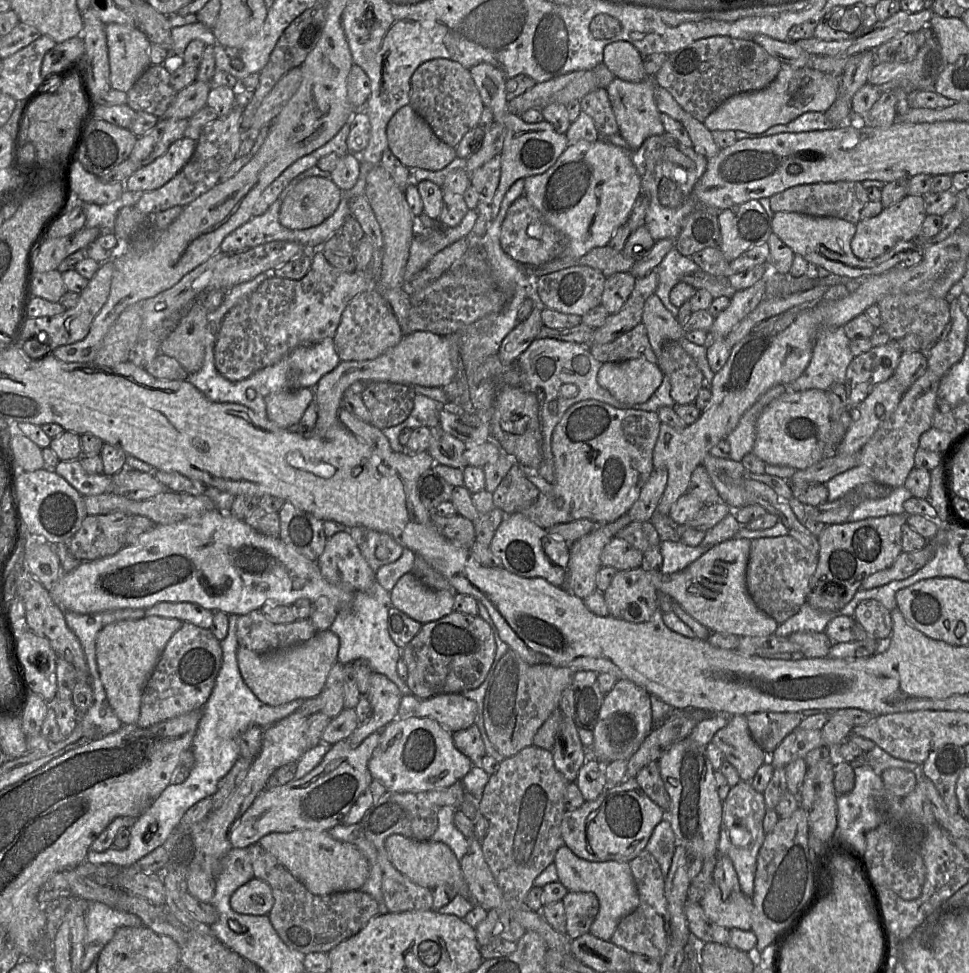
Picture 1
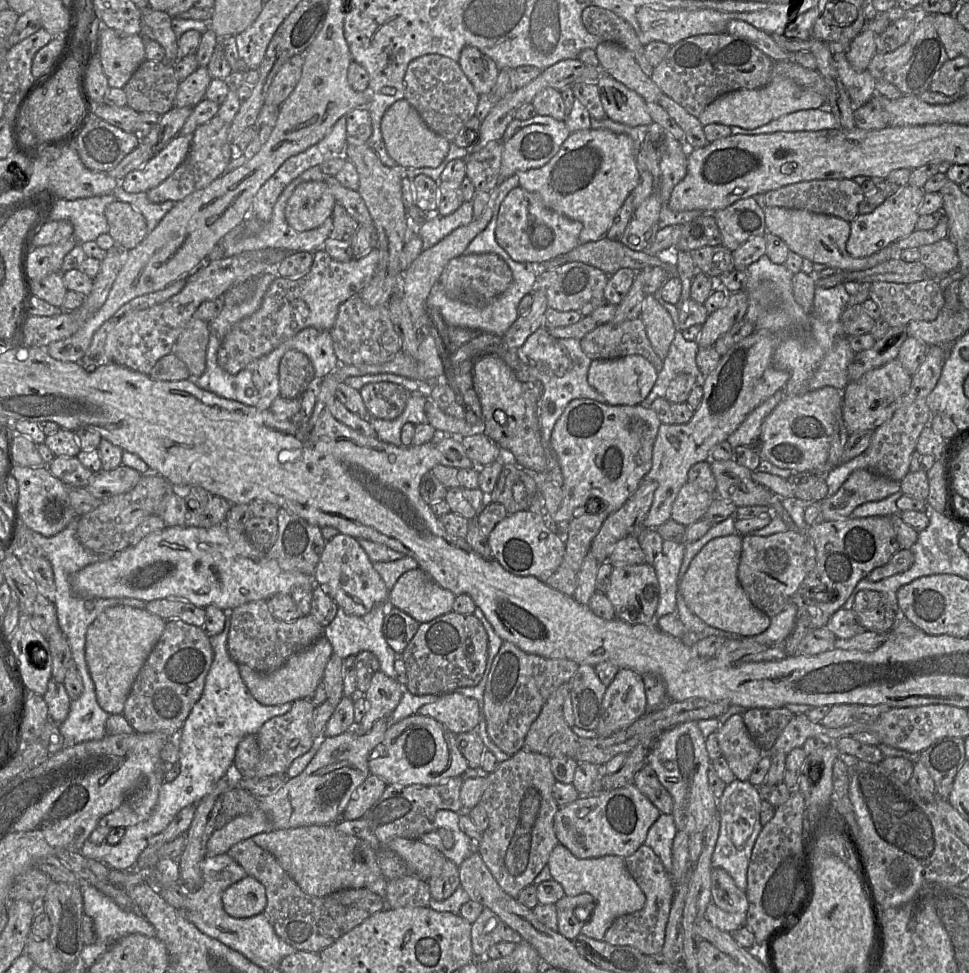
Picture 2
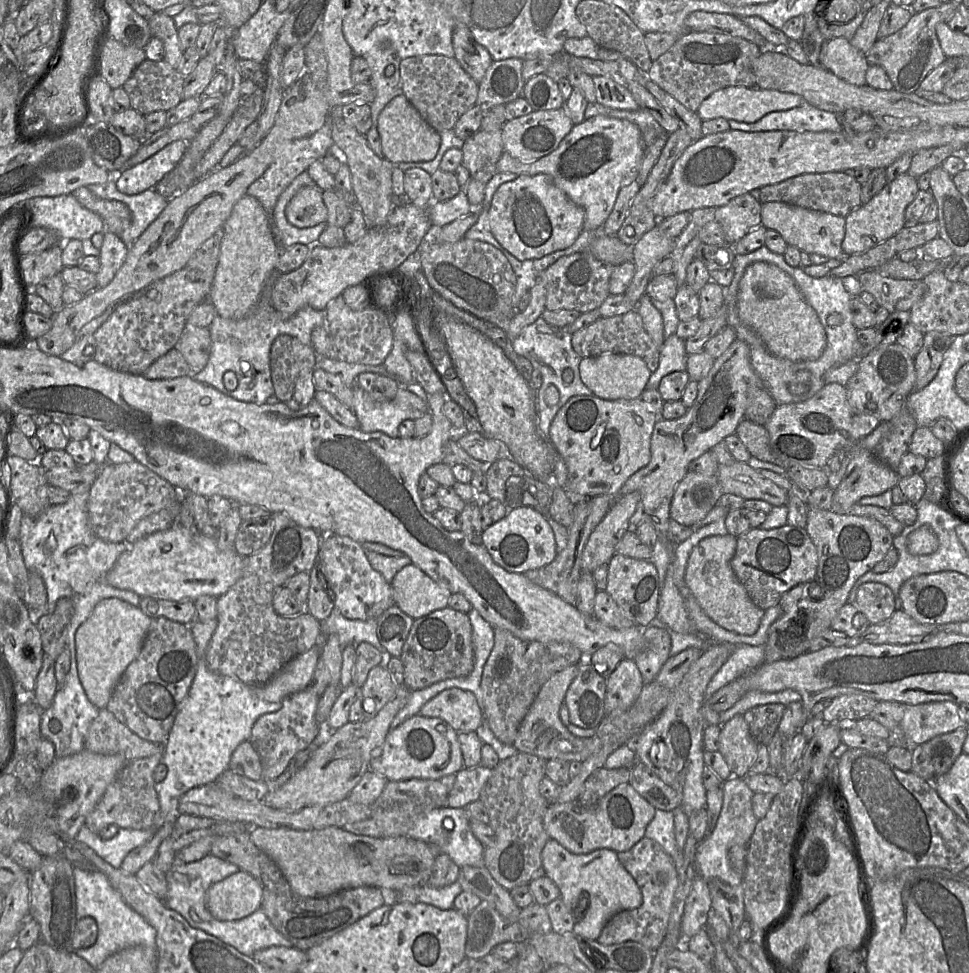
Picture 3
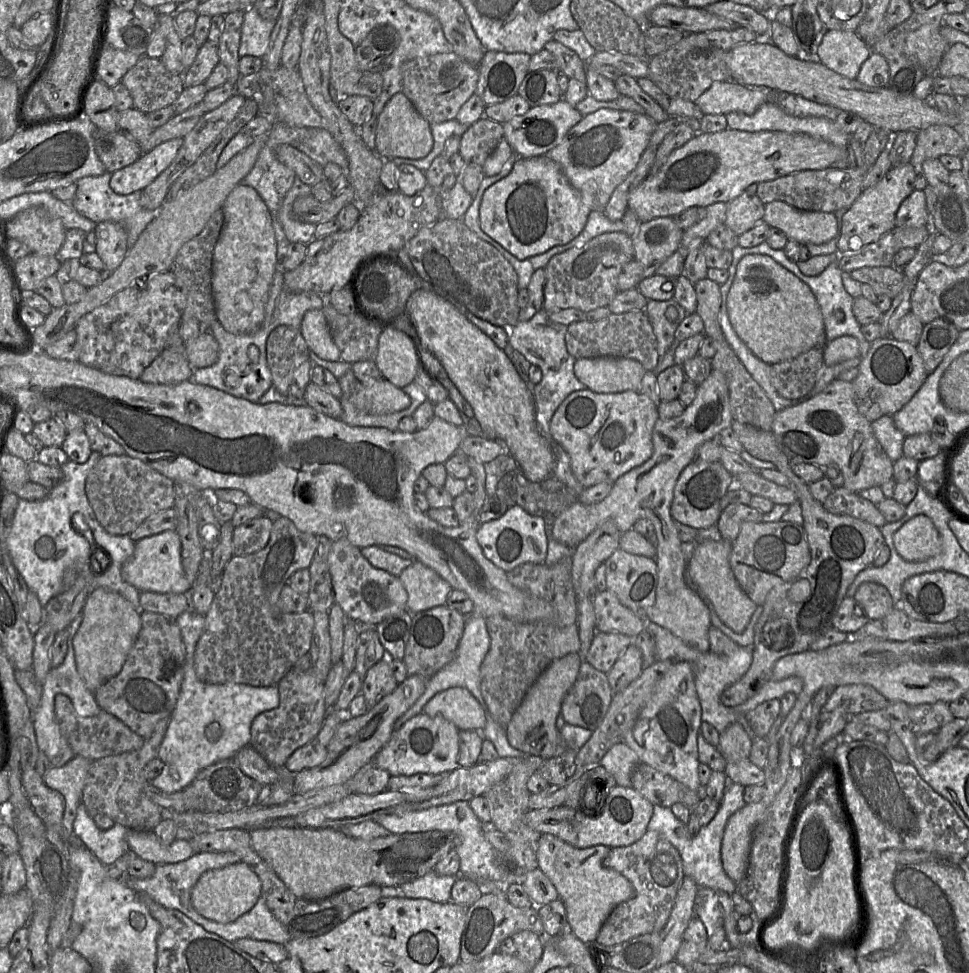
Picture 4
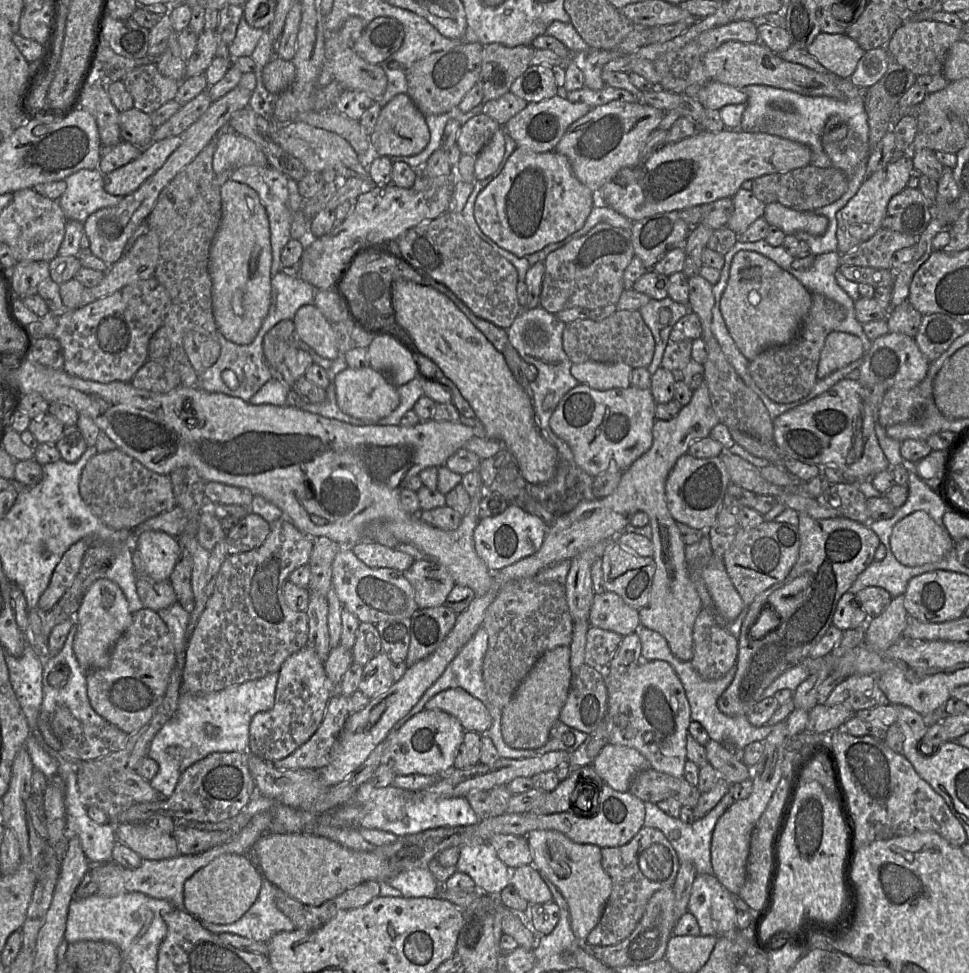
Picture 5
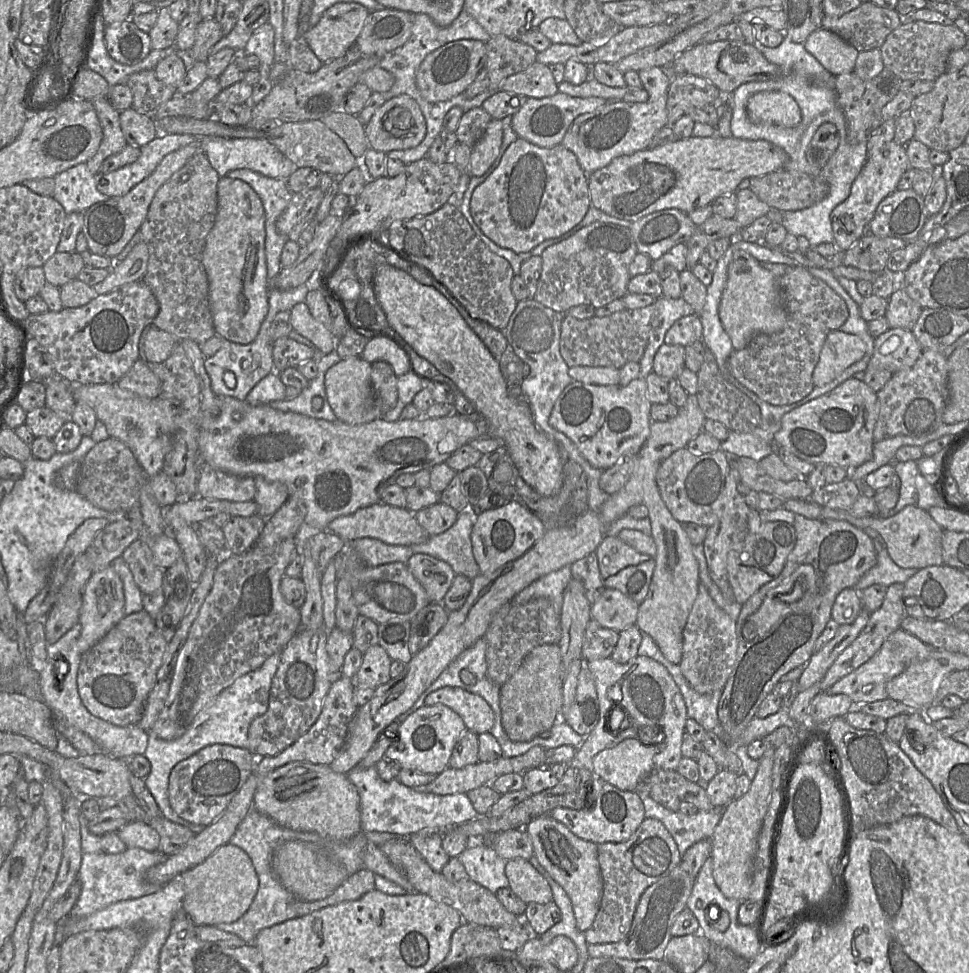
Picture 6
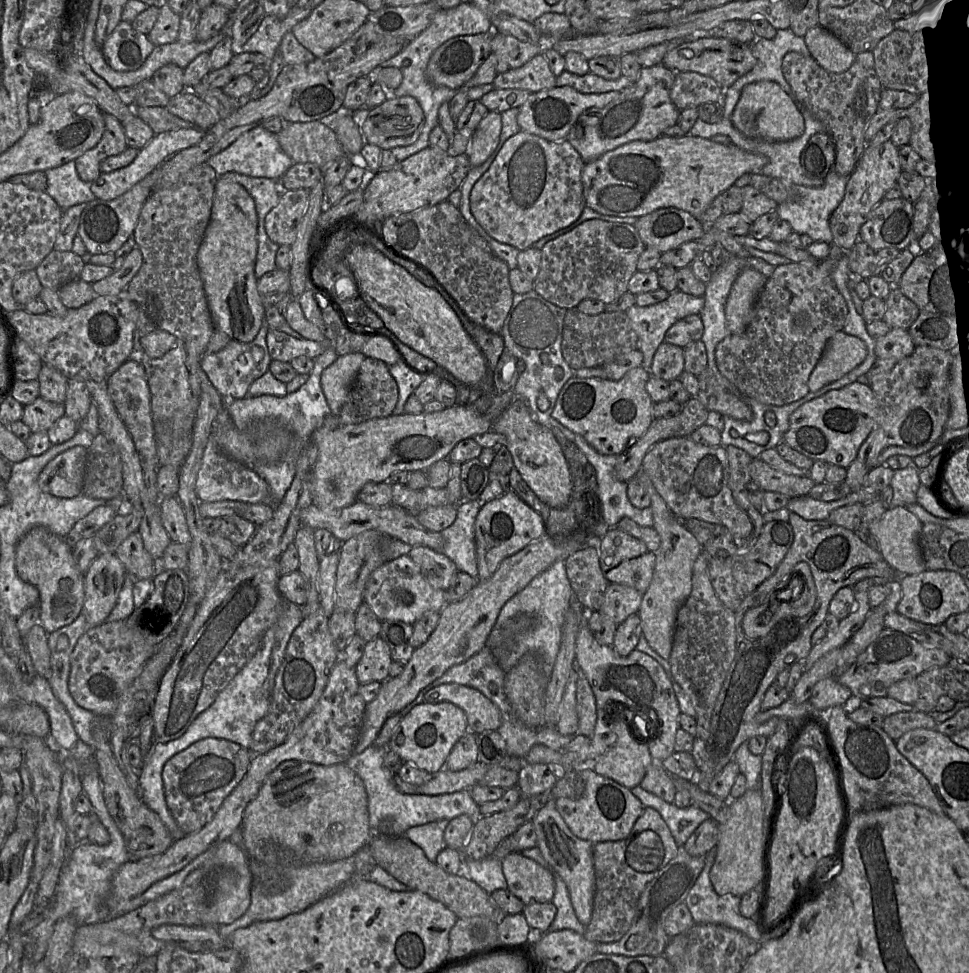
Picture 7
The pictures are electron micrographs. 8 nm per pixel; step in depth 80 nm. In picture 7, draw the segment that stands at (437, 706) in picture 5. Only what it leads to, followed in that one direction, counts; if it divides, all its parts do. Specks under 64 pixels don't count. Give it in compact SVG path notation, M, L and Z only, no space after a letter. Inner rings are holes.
M457 683L441 684L425 694L426 703L451 702L462 708L467 716L469 731L475 734L497 730L502 724L502 715L498 706L479 690Z

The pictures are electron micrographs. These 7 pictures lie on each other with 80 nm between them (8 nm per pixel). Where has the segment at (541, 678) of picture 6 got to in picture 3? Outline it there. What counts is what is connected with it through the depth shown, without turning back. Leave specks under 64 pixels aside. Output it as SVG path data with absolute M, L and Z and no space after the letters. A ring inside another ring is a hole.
M575 664L555 673L541 688L528 713L522 720L513 746L520 752L538 756L546 761L560 760L583 762L601 747L601 740L595 735L580 738L569 732L560 718L560 708L566 693L578 674L579 664Z

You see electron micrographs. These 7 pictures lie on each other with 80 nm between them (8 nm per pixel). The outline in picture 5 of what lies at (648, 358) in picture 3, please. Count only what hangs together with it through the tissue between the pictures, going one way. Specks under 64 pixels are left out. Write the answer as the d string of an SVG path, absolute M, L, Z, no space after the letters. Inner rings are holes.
M617 310L600 321L579 319L566 323L562 346L572 363L593 361L647 368L653 359L655 340L638 310Z

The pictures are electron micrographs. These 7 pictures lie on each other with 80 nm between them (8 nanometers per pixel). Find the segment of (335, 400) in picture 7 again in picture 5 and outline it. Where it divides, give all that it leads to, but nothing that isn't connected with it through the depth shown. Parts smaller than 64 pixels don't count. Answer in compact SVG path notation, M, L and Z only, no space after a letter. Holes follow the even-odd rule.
M370 366L361 369L347 367L334 377L333 384L339 409L357 419L378 421L390 415L400 403L397 387L388 381L383 373Z

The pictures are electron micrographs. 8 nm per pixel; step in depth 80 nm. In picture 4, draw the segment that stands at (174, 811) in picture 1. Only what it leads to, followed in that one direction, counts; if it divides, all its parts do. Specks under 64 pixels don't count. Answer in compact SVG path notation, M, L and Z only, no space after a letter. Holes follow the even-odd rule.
M195 659L193 664L186 661L176 706L158 751L157 758L162 760L164 768L151 784L166 794L183 791L200 770L234 758L240 749L249 745L250 728L255 717L278 705L276 685L255 687L237 683L203 683L196 676ZM83 803L77 808L73 823L75 838L107 866L130 851L126 841L128 830L117 823L110 829L102 830L97 827Z

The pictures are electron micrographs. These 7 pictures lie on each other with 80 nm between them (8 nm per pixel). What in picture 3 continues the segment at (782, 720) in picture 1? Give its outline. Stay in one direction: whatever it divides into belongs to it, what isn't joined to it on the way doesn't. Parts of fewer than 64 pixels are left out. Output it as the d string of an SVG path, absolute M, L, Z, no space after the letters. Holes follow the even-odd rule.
M770 703L756 706L743 715L757 744L768 746L778 731L786 706Z

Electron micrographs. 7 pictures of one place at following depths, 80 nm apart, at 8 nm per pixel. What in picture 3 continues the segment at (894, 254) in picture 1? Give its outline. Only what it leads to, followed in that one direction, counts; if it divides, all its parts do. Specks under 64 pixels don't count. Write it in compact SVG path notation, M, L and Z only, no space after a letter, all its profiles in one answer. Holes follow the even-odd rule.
M767 202L762 204L761 219L761 224L767 230L777 231L787 245L795 246L801 252L819 254L829 259L839 259L841 262L849 257L841 248L845 235L844 217L784 202Z

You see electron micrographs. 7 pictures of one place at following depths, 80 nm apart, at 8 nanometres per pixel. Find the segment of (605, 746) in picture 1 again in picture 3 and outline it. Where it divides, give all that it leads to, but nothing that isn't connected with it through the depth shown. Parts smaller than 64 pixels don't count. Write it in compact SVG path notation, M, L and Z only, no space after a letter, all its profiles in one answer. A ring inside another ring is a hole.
M624 657L607 678L605 716L615 710L626 710L631 707L639 697L643 686L642 675L635 660L633 658Z

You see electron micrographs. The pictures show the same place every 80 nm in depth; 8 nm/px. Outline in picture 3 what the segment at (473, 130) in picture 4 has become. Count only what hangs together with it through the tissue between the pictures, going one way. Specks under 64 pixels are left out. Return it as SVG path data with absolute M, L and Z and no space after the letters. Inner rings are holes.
M479 130L464 140L463 162L470 177L484 184L497 173L496 165L503 149L502 130Z

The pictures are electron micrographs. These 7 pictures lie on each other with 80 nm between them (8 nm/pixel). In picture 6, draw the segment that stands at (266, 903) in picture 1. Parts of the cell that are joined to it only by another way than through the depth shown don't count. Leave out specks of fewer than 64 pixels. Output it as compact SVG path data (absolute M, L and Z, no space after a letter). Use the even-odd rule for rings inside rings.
M229 842L180 876L184 885L182 911L196 926L215 926L237 921L252 904L259 886L258 876L248 854Z

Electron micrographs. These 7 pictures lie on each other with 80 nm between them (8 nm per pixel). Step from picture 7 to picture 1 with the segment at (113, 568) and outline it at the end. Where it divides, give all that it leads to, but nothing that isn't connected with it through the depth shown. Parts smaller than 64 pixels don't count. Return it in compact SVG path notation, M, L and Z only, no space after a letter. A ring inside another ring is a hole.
M158 616L123 620L105 626L96 638L96 661L108 702L125 726L135 726L140 715L143 690L161 654L183 622Z

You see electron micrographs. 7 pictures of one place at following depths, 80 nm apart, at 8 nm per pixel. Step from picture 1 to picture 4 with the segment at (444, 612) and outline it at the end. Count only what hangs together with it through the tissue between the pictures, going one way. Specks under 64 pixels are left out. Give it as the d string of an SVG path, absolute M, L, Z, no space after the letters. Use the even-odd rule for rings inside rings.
M414 561L398 577L407 591L407 610L411 614L446 606L453 590L436 571L419 561Z

